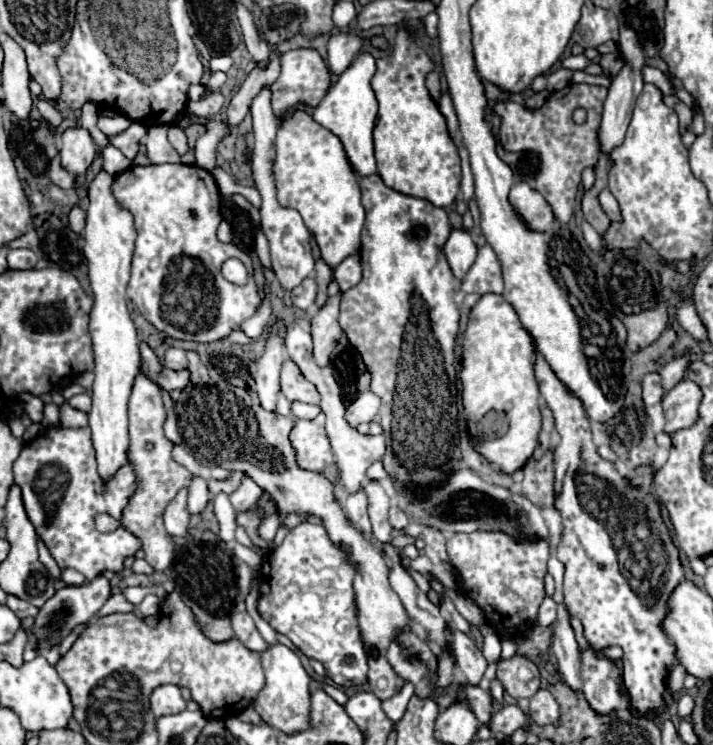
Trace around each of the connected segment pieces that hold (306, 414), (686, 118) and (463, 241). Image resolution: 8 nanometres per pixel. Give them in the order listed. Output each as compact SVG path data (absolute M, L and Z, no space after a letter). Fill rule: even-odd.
M292 403L292 413L298 419L314 419L320 413L318 405L308 405L308 403Z
M680 101L676 103L676 113L678 113L678 117L680 117L680 127L686 131L690 125L692 125L692 109L690 107L686 107L686 105L682 105Z
M452 229L448 241L444 243L444 255L448 259L448 265L452 273L462 279L466 271L472 267L476 259L476 243L472 241L470 233L464 229Z

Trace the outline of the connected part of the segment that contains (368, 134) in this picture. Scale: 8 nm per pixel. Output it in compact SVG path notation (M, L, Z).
M364 51L360 53L352 65L338 77L338 81L328 89L326 97L320 105L312 111L312 117L334 135L342 139L350 165L360 175L376 173L376 159L374 159L374 143L372 143L372 129L378 115L378 101L372 89L372 77L376 73L376 59Z

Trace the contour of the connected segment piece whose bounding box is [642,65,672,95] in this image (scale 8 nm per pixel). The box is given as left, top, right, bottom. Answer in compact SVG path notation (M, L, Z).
M644 65L642 67L642 77L646 83L654 83L656 87L660 87L664 91L664 95L670 95L672 93L672 85L668 83L666 75L660 71L660 69L654 69L654 67L648 67Z

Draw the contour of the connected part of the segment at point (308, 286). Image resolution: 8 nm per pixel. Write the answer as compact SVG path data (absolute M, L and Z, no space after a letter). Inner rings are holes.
M306 277L294 291L292 291L292 303L300 309L308 309L314 305L316 299L316 281L312 277Z

